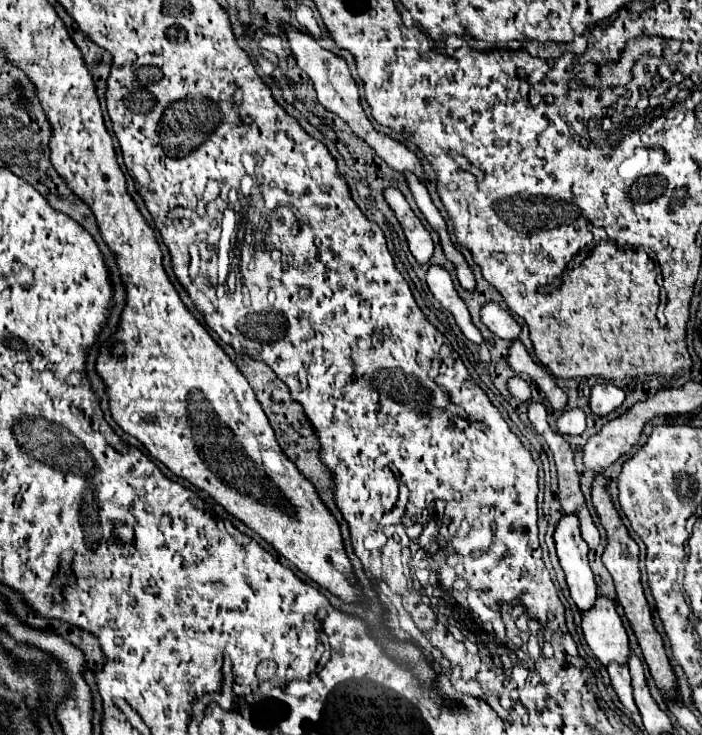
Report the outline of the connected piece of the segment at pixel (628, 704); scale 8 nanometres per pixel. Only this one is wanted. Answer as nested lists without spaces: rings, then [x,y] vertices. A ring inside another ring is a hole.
[[[610,663],[608,667],[608,673],[610,673],[610,679],[612,679],[612,687],[616,689],[622,705],[626,709],[630,709],[632,713],[638,713],[638,707],[634,703],[634,697],[632,697],[632,683],[630,683],[630,673],[628,673],[628,667],[626,665],[620,665],[620,663]]]

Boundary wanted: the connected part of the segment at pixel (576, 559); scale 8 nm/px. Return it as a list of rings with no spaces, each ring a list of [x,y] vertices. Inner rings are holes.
[[[562,513],[554,531],[554,543],[560,565],[566,573],[570,597],[580,611],[588,611],[588,607],[592,607],[592,599],[598,595],[598,589],[588,565],[590,547],[580,535],[580,523],[574,513]]]

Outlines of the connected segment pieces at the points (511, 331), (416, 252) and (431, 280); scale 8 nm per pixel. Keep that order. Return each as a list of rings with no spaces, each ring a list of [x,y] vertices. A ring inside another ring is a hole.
[[[486,301],[482,305],[482,311],[480,311],[480,319],[482,323],[498,337],[502,339],[518,339],[520,335],[520,325],[514,321],[514,317],[504,311],[496,301]]]
[[[396,187],[384,189],[384,199],[390,205],[390,209],[394,211],[398,223],[402,225],[406,241],[408,241],[408,249],[414,255],[414,259],[418,263],[428,263],[434,253],[434,243],[430,239],[430,233],[422,225],[422,221],[414,215],[414,211],[406,203],[404,195]]]
[[[430,265],[428,273],[426,273],[426,283],[428,283],[428,289],[432,291],[432,295],[442,303],[442,307],[448,309],[448,311],[454,315],[460,331],[462,331],[470,341],[482,343],[484,339],[482,339],[480,331],[474,327],[472,317],[470,317],[464,301],[458,297],[450,273],[448,273],[446,269],[438,267],[438,265]]]

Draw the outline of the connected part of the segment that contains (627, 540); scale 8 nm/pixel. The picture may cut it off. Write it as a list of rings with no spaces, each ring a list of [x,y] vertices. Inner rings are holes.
[[[598,473],[592,481],[592,505],[598,513],[598,519],[602,523],[602,527],[606,529],[606,537],[608,537],[608,547],[602,555],[602,561],[606,565],[606,569],[610,571],[612,579],[614,579],[614,585],[616,585],[616,593],[618,593],[618,601],[620,605],[624,607],[626,611],[626,617],[638,637],[638,643],[640,643],[640,649],[644,653],[644,659],[650,667],[650,673],[652,677],[656,679],[656,685],[660,687],[660,691],[666,695],[666,693],[674,693],[676,691],[676,675],[672,671],[672,665],[666,657],[666,651],[664,651],[664,645],[662,645],[662,637],[658,635],[658,631],[654,629],[654,623],[652,623],[652,615],[650,615],[650,607],[646,603],[646,597],[644,597],[644,591],[642,591],[642,583],[640,583],[640,569],[638,569],[638,545],[634,543],[634,539],[628,535],[626,527],[622,525],[622,519],[612,503],[612,497],[606,489],[606,483],[608,483],[608,477],[604,473]]]

